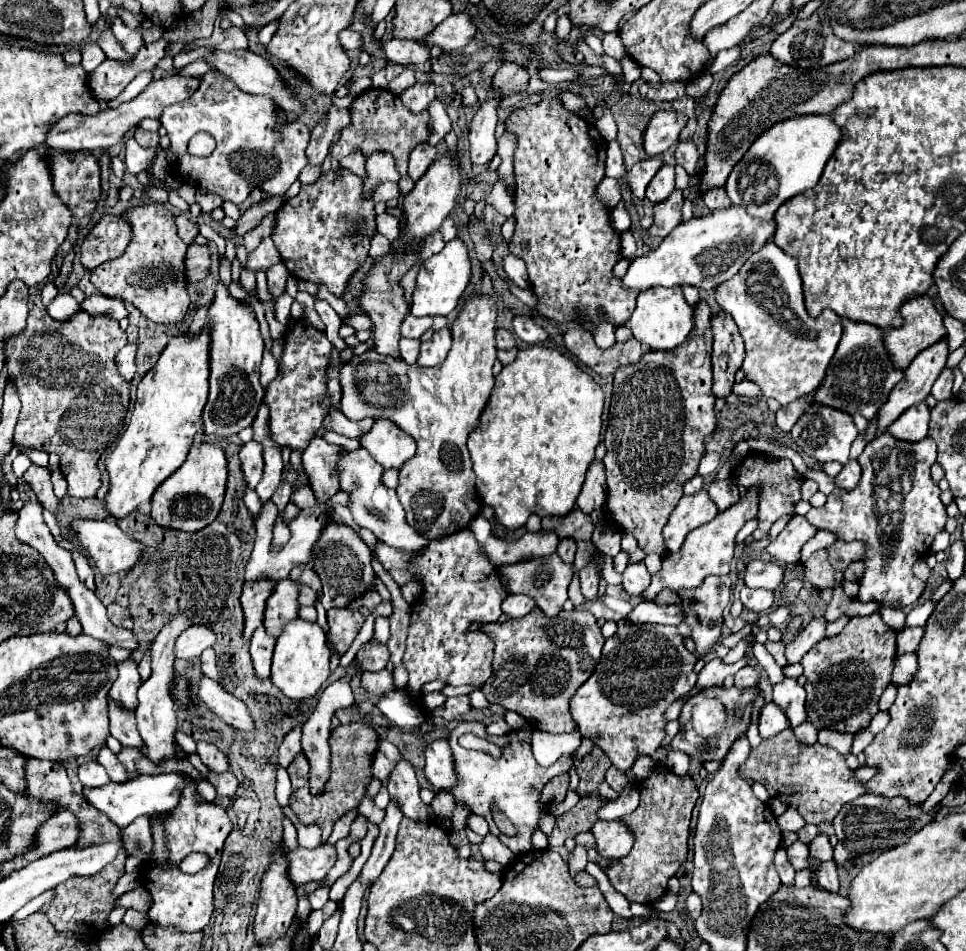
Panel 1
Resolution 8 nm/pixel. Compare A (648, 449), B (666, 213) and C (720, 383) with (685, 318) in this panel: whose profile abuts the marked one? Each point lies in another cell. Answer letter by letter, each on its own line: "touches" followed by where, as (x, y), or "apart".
A: touches (684, 340)
B: apart
C: apart

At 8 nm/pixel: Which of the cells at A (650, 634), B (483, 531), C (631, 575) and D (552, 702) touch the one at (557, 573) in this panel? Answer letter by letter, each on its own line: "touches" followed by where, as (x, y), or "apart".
A: apart
B: touches (527, 560)
C: apart
D: touches (545, 614)

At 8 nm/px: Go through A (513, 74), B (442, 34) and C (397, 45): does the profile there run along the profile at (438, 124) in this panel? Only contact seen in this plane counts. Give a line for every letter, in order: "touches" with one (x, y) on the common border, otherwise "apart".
A: apart
B: apart
C: apart

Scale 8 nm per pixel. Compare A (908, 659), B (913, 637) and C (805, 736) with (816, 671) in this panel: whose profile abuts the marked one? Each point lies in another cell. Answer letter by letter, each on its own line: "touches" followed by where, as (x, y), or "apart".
A: touches (893, 669)
B: touches (895, 644)
C: touches (813, 724)

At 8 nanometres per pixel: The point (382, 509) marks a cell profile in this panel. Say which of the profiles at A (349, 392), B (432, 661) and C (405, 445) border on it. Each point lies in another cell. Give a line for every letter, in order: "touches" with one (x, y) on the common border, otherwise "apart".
A: touches (405, 517)
B: touches (403, 549)
C: touches (373, 457)

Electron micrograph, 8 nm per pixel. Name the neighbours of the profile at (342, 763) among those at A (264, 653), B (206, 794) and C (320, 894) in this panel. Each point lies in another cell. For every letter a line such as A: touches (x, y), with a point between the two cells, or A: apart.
A: apart
B: apart
C: apart

